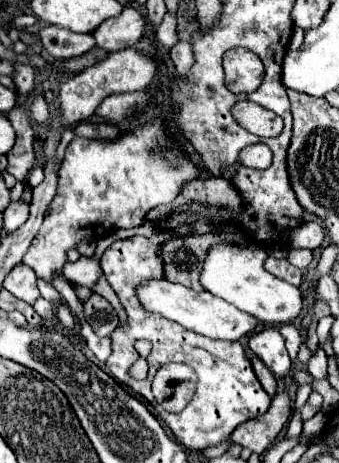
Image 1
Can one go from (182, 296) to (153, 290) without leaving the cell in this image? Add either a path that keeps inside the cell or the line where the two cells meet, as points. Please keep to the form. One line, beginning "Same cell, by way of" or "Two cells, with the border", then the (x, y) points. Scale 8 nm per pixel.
Same cell, by way of (167, 298)

